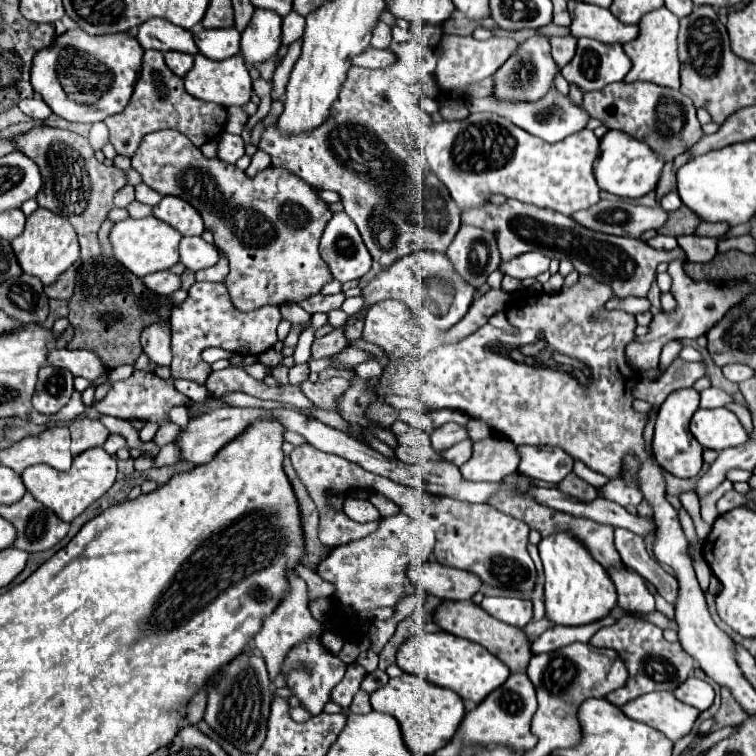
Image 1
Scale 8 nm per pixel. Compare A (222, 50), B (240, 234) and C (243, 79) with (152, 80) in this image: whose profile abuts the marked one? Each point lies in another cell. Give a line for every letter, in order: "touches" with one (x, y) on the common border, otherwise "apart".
A: apart
B: touches (164, 129)
C: touches (200, 98)

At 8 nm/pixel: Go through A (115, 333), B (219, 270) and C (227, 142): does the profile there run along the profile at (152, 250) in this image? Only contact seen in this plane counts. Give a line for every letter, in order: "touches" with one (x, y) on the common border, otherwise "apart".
A: touches (126, 267)
B: apart
C: apart

